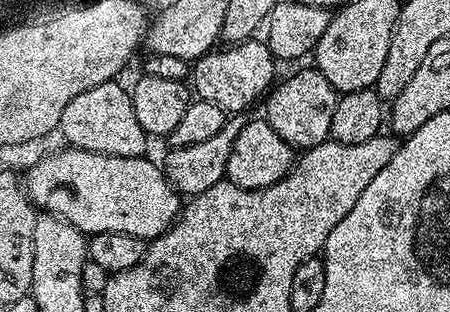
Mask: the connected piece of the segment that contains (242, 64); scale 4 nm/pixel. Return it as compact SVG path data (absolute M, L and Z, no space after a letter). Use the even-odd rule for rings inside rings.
M252 37L244 43L232 43L224 46L224 51L212 49L200 59L194 60L193 70L189 75L194 94L228 113L246 112L246 107L253 106L259 98L260 102L276 82L277 59L272 55L266 42L258 43L257 40L258 38Z

